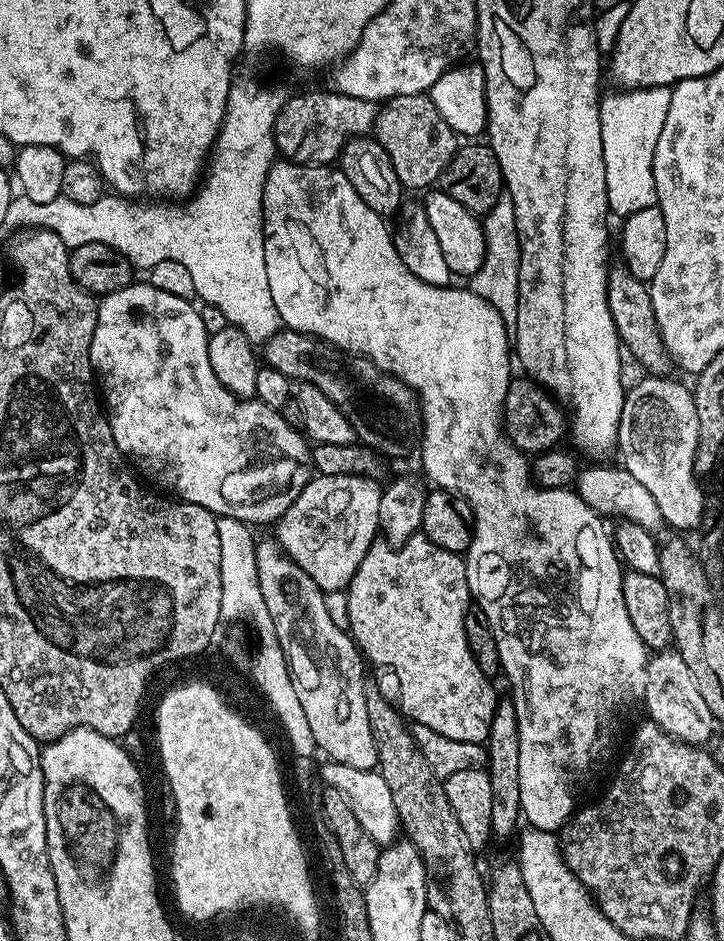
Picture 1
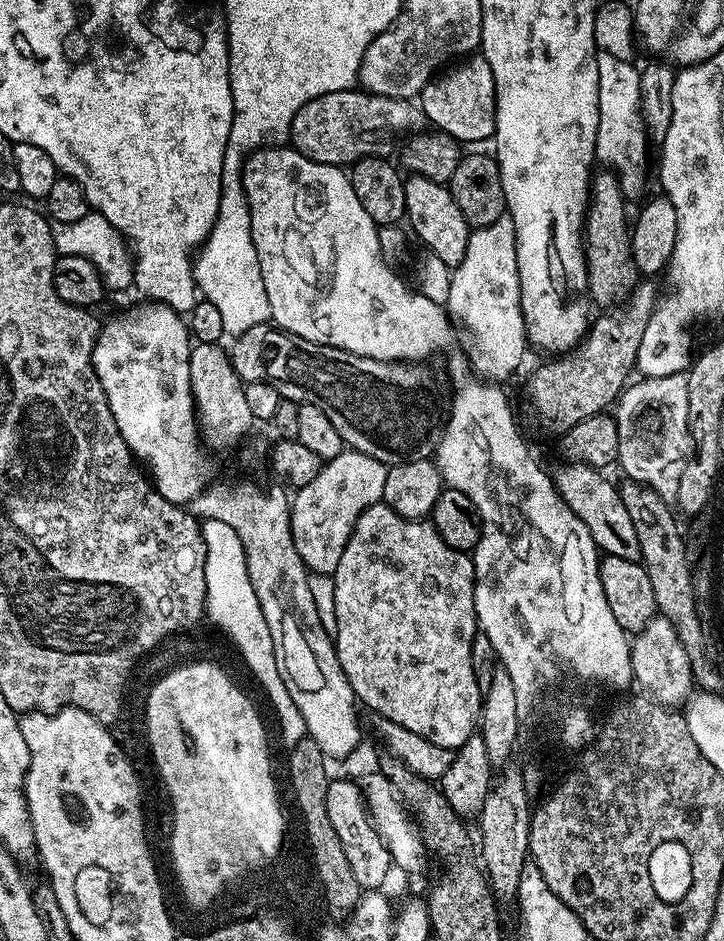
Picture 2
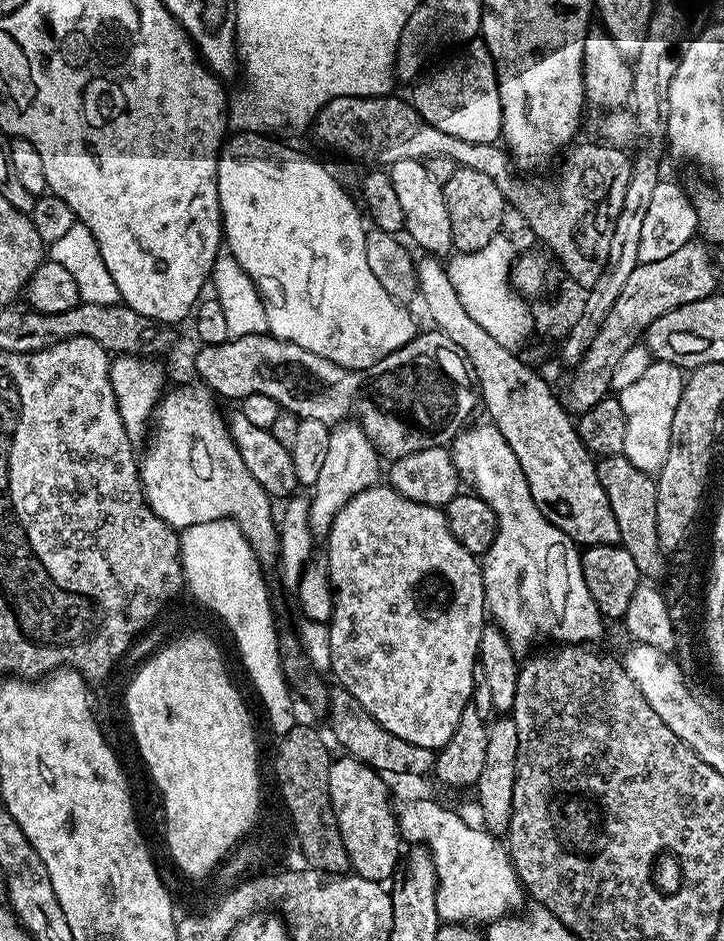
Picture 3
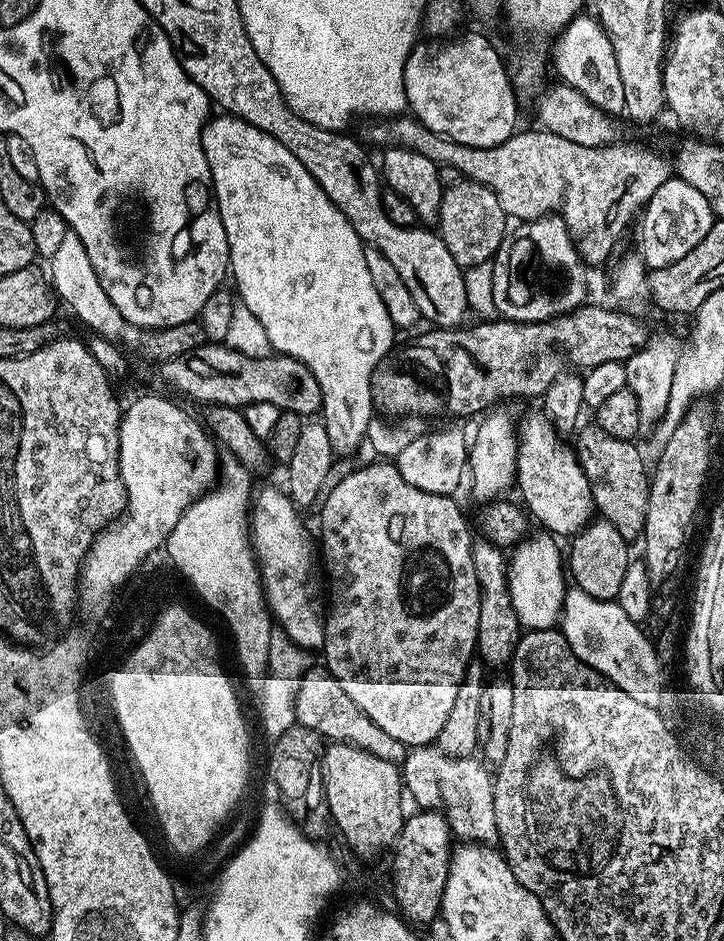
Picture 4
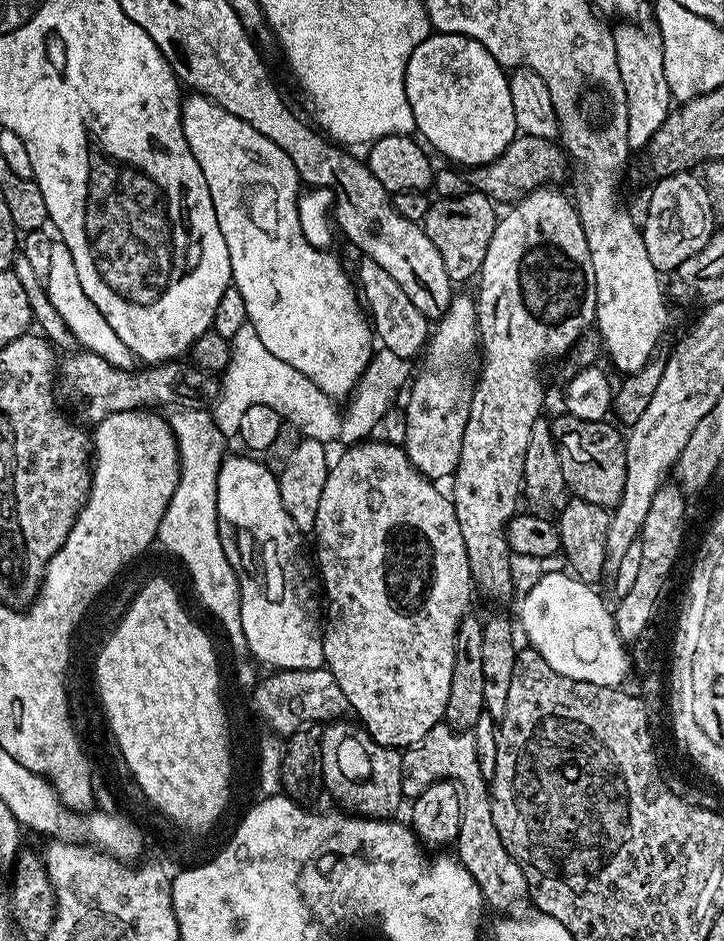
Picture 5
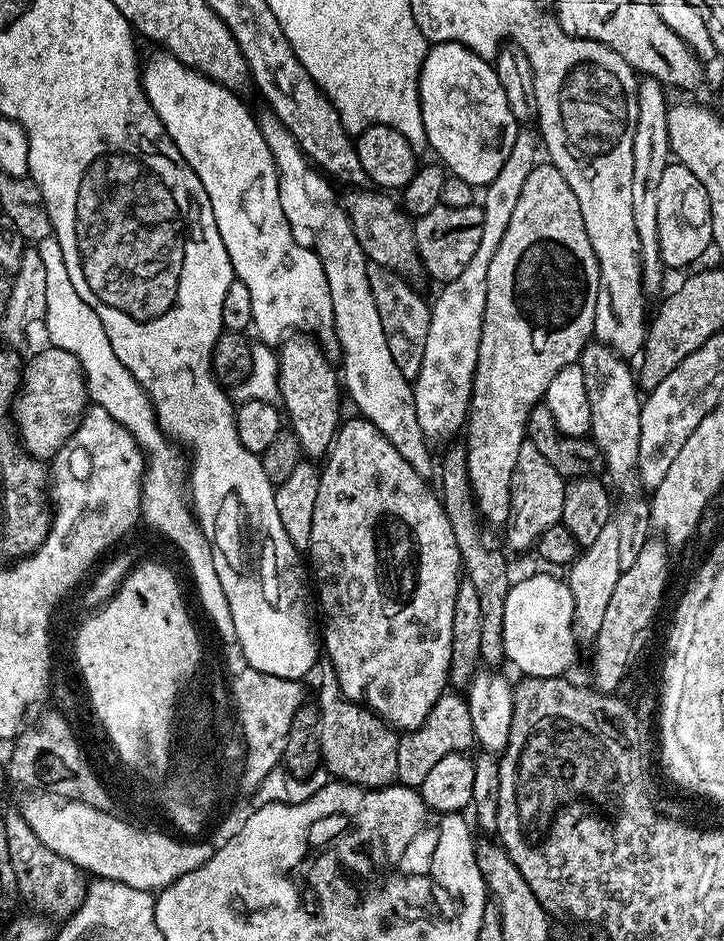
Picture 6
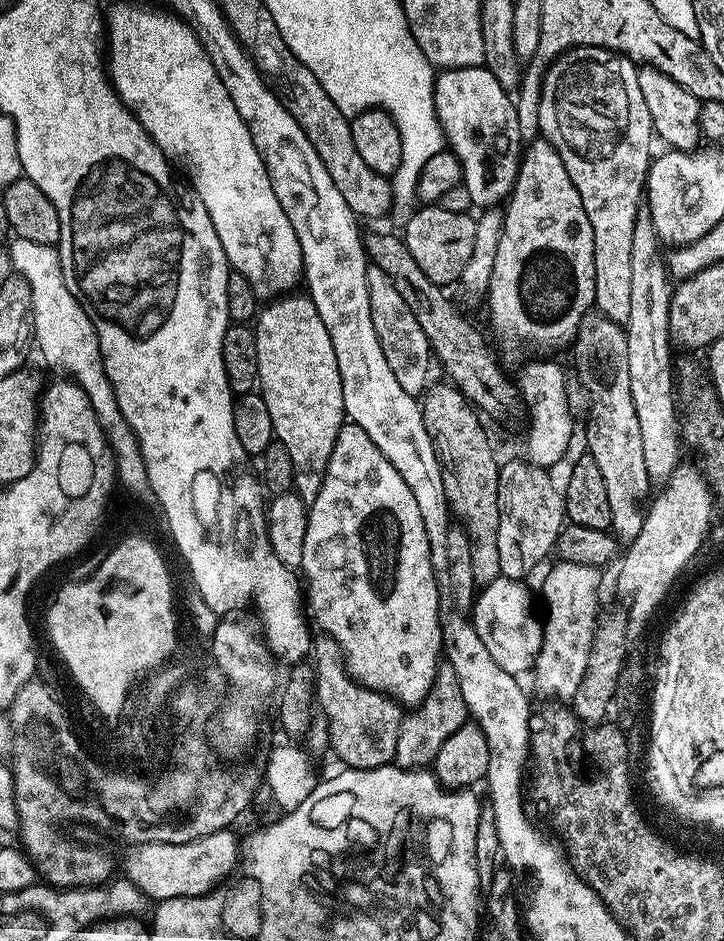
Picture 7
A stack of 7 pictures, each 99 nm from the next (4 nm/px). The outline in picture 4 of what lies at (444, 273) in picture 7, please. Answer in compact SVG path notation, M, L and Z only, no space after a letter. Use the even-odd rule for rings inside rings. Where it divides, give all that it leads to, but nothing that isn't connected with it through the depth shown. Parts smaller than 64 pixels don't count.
M461 178L454 186L445 188L440 203L438 235L442 238L446 250L450 250L454 262L458 262L461 270L487 264L501 251L505 243L504 223L506 223L506 217L502 205L486 186L467 178Z

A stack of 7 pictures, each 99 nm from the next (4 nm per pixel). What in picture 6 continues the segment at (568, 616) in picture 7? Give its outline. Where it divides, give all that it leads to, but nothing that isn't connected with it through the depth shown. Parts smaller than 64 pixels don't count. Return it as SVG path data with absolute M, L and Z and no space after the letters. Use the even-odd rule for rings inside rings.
M610 522L602 526L598 538L586 545L567 569L566 583L574 598L572 627L576 629L577 637L581 641L595 641L598 629L602 626L602 618L606 614L606 605L614 594L614 586L618 586L621 571L618 562L618 526L615 522Z

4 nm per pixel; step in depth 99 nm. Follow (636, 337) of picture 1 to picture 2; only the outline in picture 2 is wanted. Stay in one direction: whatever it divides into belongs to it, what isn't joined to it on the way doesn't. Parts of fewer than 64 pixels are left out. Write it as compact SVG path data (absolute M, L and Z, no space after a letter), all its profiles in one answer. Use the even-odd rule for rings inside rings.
M611 170L597 171L590 189L588 215L584 218L584 261L588 264L588 294L591 303L601 304L599 307L604 310L619 305L638 283L636 263L632 260L630 216L628 220L624 204L626 198L620 189L619 176Z

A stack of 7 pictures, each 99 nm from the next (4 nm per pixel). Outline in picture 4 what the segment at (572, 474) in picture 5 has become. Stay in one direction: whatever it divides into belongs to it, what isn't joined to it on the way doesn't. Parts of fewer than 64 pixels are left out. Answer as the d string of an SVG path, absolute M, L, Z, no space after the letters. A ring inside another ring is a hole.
M595 426L583 428L575 433L574 451L590 484L595 511L610 521L624 540L635 541L635 536L637 539L643 533L646 522L650 476L647 469L644 470L645 457L631 440L614 438Z

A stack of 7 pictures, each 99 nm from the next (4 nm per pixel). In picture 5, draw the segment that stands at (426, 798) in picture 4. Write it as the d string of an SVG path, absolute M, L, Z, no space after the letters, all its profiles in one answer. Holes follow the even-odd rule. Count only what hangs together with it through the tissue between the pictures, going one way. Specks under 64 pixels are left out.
M447 722L435 724L414 748L402 752L402 790L405 797L415 798L436 780L451 780L460 789L460 833L454 845L460 864L476 879L485 905L512 908L528 896L528 883L514 858L502 846L498 826L494 826L492 793L489 781L478 770L477 751L472 732L452 727Z

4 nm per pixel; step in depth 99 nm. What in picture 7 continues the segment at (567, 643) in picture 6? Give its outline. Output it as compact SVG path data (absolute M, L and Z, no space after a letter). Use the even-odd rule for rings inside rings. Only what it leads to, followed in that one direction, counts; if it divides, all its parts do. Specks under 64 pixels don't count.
M499 575L489 580L479 589L478 595L470 609L470 619L476 628L478 638L486 645L486 650L502 666L502 670L521 674L533 667L536 655L544 641L544 626L541 617L532 613L532 596L528 593L527 583L510 580Z

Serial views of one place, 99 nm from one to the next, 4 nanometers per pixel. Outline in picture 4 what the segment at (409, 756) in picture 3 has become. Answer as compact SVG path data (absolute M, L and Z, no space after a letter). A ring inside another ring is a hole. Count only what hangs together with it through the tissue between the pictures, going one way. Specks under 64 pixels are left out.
M313 666L302 677L296 690L296 724L299 727L314 730L325 741L358 746L358 750L366 750L366 754L374 754L374 758L403 765L406 745L398 742L398 738L390 738L390 734L386 734L382 726L370 722L370 718L366 718L366 714L362 714L362 710L354 706L350 694L342 690L342 686L329 674L327 667Z

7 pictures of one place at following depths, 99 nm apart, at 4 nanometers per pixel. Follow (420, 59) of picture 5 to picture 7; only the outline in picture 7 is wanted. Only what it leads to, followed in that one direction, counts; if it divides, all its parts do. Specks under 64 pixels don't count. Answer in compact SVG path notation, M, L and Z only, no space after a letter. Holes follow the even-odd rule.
M485 66L445 68L436 77L434 106L447 147L462 166L462 187L470 190L473 205L480 210L492 210L503 205L512 195L522 155L513 97Z

